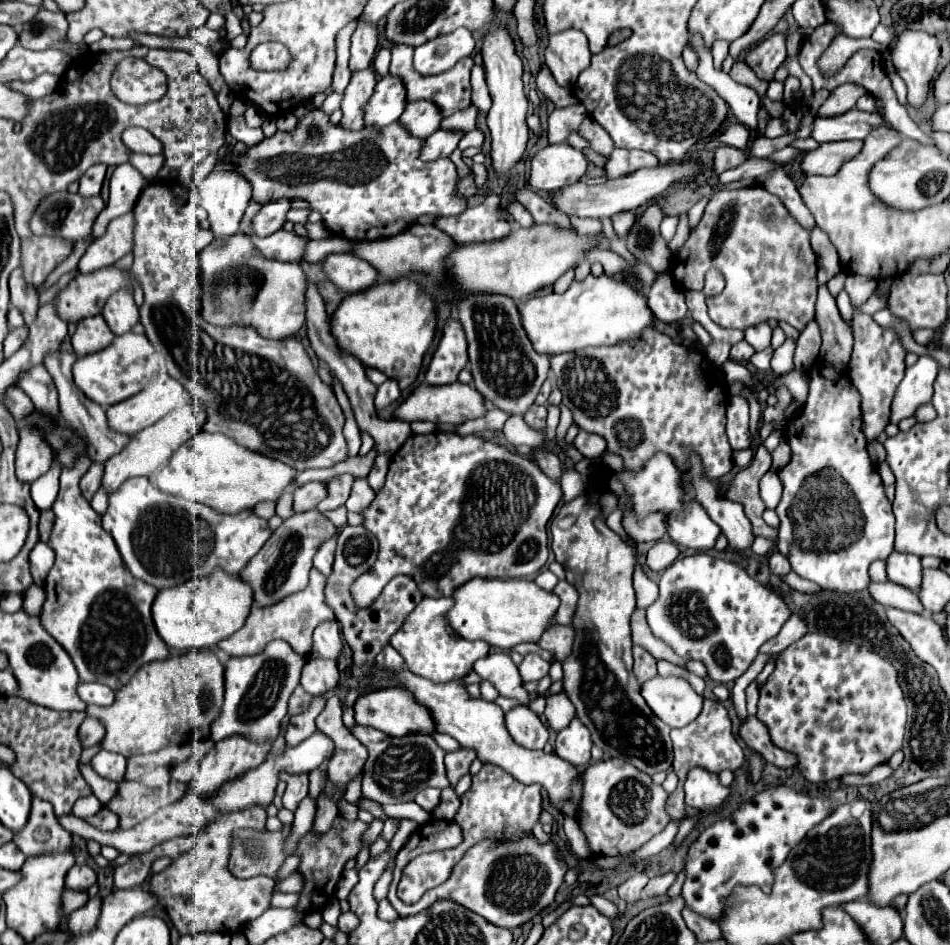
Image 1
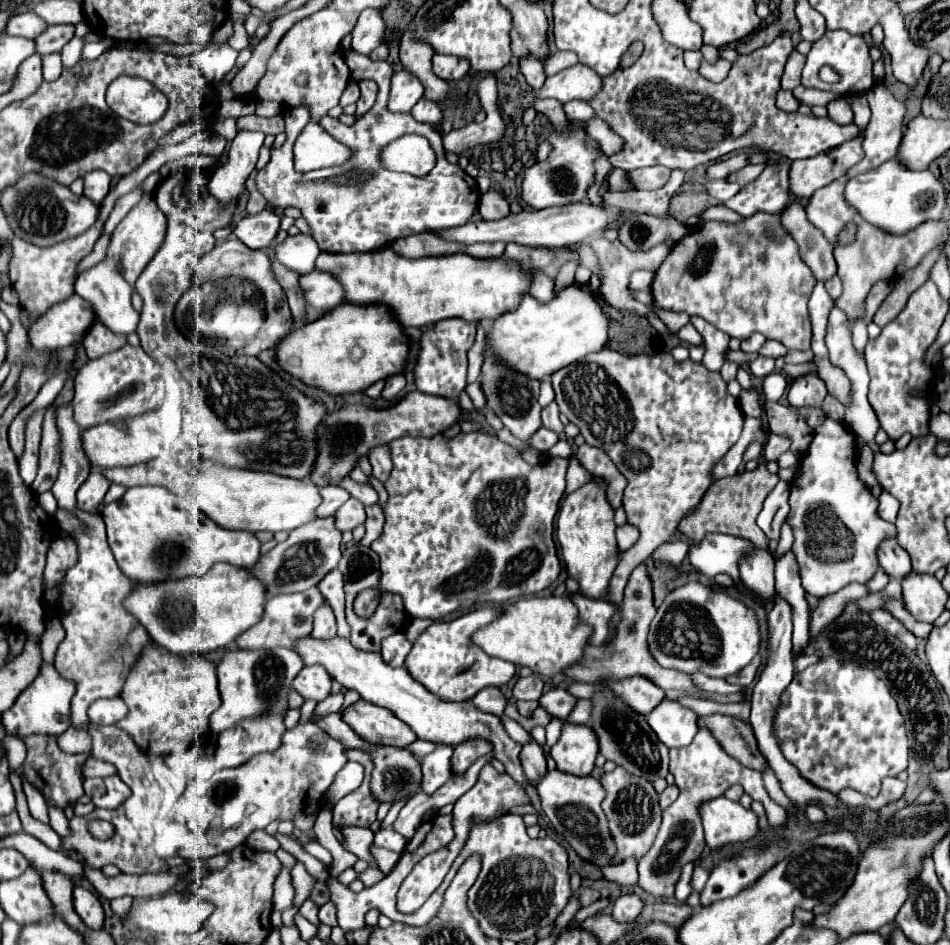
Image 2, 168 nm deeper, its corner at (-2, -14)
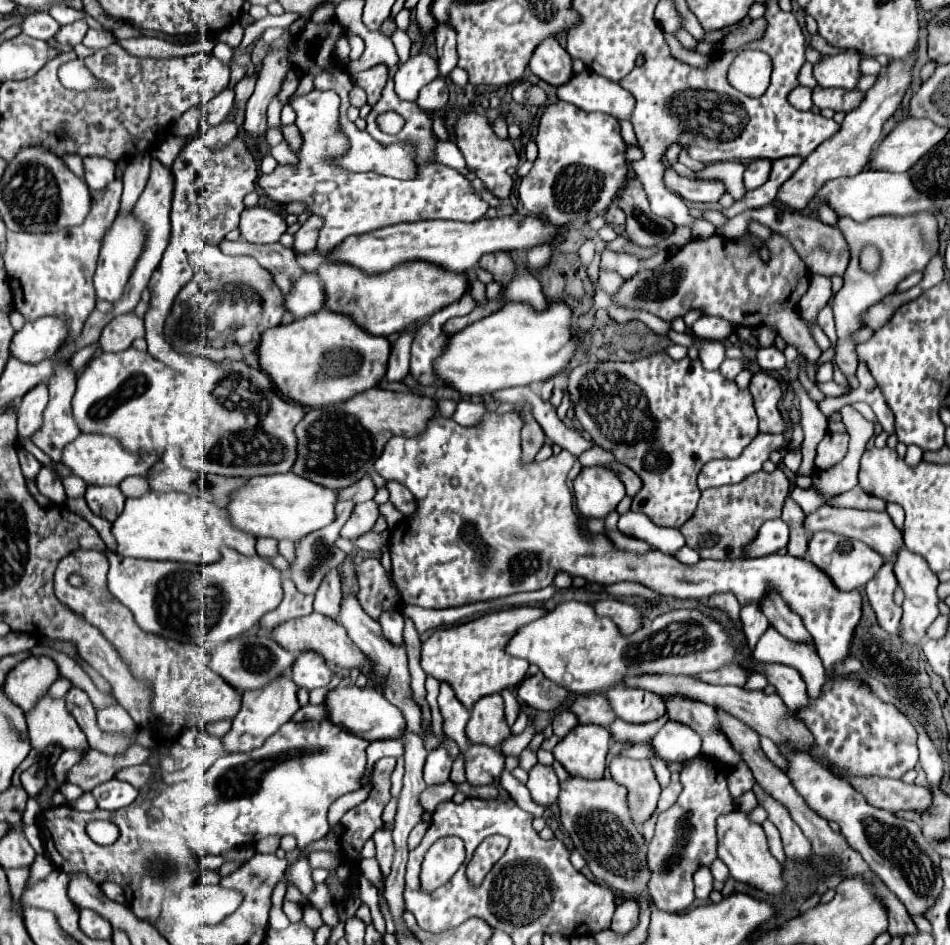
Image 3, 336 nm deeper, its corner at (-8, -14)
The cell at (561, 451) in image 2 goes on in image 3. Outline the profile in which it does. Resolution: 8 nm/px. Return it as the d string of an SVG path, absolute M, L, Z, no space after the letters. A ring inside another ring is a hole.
M594 444L589 450L583 452L578 460L585 467L591 467L595 465L610 464L615 461L615 457L611 452L607 452L600 446Z

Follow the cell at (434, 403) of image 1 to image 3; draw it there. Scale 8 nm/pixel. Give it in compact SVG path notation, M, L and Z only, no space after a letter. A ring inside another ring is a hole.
M381 388L355 394L347 402L313 408L295 428L299 454L293 472L331 490L347 488L373 472L373 462L389 438L421 434L435 416L437 402L433 398L417 392L387 392Z

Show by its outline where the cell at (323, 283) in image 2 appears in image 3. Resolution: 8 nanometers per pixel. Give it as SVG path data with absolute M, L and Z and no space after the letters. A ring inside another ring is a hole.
M303 274L293 290L289 294L285 294L285 308L299 320L305 318L307 314L319 312L325 302L325 294L323 294L323 284L319 282L317 274Z

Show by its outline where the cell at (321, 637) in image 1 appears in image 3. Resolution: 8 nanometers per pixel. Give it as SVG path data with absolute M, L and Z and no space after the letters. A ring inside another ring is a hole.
M337 570L325 576L321 582L317 594L315 594L315 612L327 616L327 618L339 618L339 606L341 606L341 576Z

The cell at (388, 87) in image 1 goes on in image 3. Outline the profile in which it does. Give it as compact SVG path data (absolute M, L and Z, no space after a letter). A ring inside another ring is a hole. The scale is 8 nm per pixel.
M427 54L411 56L395 74L395 92L401 100L417 100L419 90L439 76L437 62Z

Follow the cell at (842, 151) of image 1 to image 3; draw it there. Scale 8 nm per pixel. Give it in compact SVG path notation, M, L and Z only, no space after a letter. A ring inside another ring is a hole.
M909 58L907 62L891 60L891 64L879 74L875 86L865 92L865 100L861 102L861 106L845 116L841 130L835 136L831 136L827 142L823 142L813 154L809 154L799 166L799 170L781 186L777 194L779 202L789 206L791 210L805 210L807 202L815 198L815 190L819 190L823 182L835 180L839 176L855 176L865 168L865 164L871 158L873 146L881 138L881 128L885 120L895 114L911 84L911 66L913 66L913 58Z

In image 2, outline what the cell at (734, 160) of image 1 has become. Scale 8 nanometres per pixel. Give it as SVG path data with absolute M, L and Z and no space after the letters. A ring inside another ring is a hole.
M749 164L749 166L745 166L745 168L741 168L741 170L737 170L737 172L733 172L727 180L731 180L731 182L737 182L739 186L745 186L745 184L749 184L749 182L753 182L761 172L763 172L763 168L765 168L765 164Z

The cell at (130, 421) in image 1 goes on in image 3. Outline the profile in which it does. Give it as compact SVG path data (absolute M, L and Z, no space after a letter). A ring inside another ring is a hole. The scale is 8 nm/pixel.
M79 434L75 442L67 444L63 450L63 464L71 468L73 476L79 476L85 480L85 484L97 484L97 486L117 486L127 476L145 476L155 462L159 462L161 456L157 452L143 452L143 454L131 454L119 446L117 438L105 436L105 434Z

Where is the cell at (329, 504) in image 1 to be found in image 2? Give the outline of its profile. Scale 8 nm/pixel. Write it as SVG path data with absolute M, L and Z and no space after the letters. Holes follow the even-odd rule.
M349 498L337 512L335 512L335 526L345 532L345 530L353 530L355 526L365 522L365 508L361 506L361 502L357 502L357 498Z

